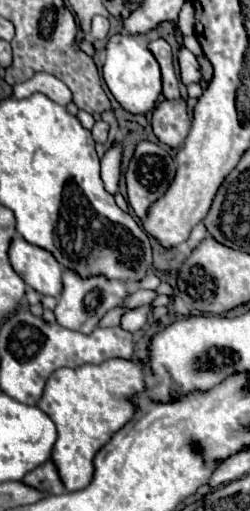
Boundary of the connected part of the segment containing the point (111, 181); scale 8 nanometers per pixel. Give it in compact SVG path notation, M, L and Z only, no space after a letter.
M114 145L106 155L102 157L102 181L106 191L112 195L118 191L118 179L120 179L120 161L122 161L122 151L118 145Z

